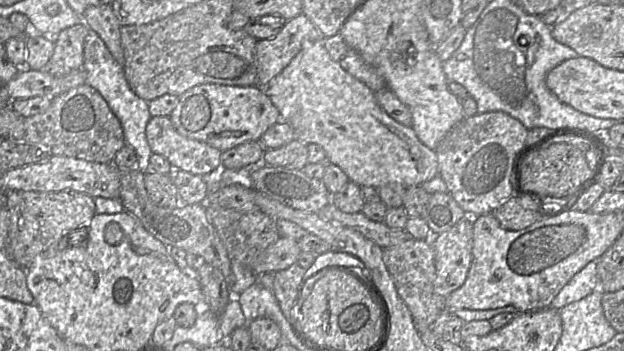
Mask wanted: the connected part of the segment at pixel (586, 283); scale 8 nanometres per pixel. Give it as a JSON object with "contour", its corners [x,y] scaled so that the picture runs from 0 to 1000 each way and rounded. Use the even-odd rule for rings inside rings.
{"contour":[[[957,744],[944,746],[931,772],[899,823],[883,860],[881,875],[901,880],[907,869],[928,858],[960,823]]]}

